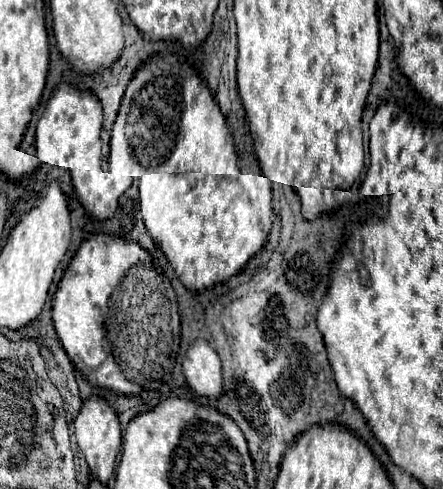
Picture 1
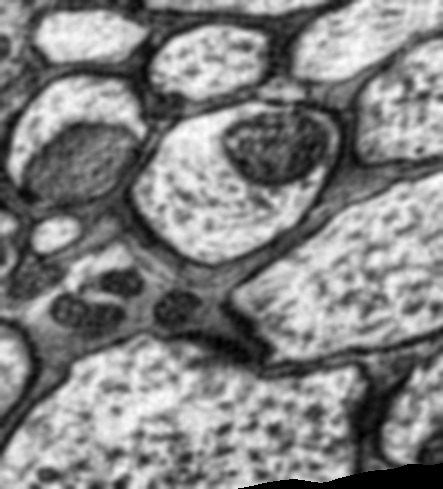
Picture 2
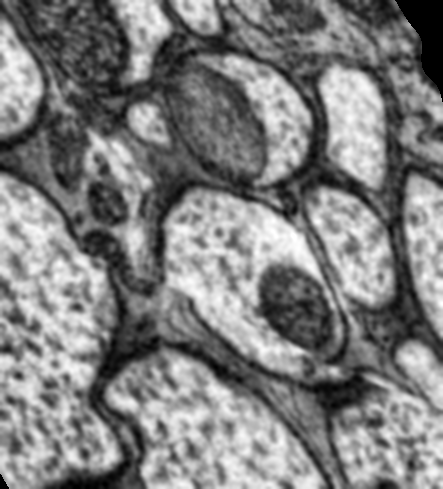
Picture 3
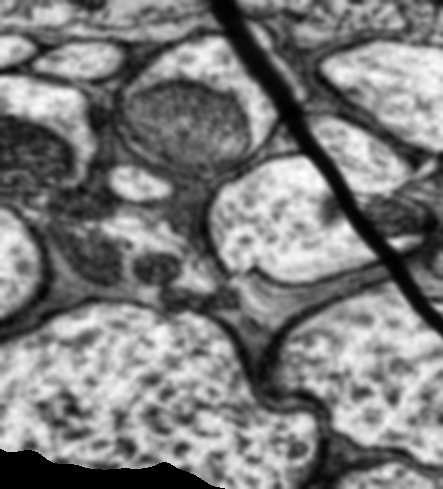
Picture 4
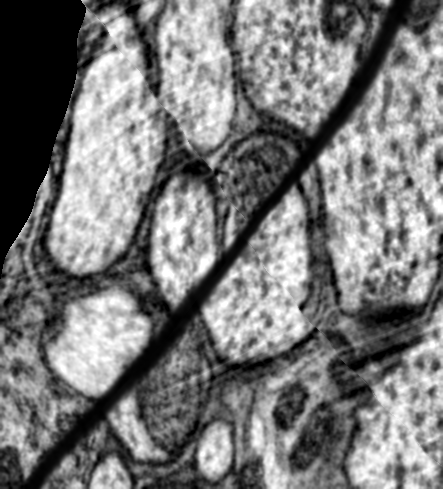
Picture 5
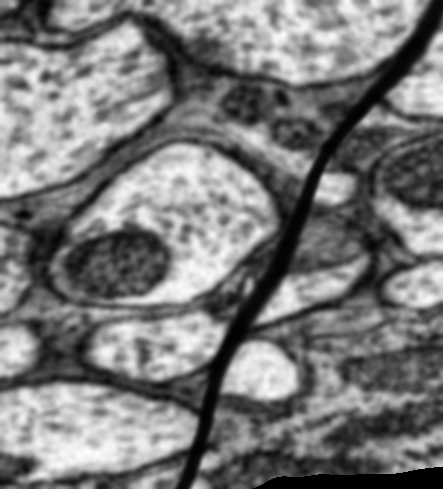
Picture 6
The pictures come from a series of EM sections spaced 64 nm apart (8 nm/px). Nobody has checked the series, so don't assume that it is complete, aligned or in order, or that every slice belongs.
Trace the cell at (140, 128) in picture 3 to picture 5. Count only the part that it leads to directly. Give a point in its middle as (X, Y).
(214, 452)

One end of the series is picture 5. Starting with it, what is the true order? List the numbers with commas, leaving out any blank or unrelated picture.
5, 2, 1, 6, 3, 4

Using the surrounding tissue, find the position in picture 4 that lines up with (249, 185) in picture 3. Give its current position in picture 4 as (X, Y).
(243, 156)

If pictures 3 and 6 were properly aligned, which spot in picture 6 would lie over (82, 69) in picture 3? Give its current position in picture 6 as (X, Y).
(404, 155)

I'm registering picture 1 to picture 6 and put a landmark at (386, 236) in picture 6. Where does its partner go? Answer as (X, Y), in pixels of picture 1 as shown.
(148, 401)

